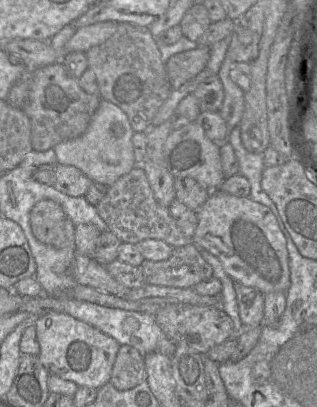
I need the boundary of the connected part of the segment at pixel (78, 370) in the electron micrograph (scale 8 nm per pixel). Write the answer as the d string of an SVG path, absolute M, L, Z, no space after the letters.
M48 313L35 323L40 345L39 360L49 376L74 382L79 387L100 389L110 381L120 344L97 328L65 313Z

